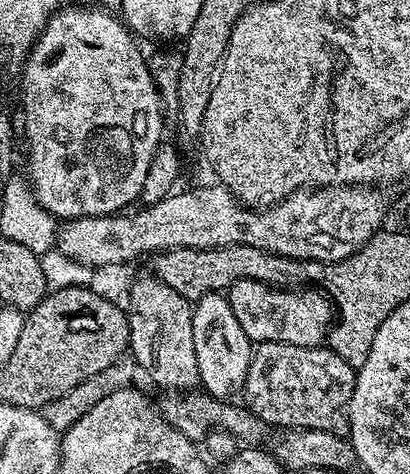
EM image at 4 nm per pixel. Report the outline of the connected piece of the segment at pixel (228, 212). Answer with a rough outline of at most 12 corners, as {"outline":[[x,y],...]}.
{"outline":[[226,186],[140,214],[68,218],[57,249],[90,268],[146,250],[252,246],[326,264],[380,230],[370,186],[252,208]]}

